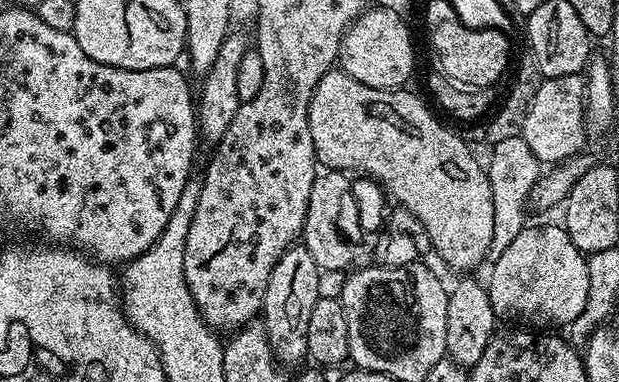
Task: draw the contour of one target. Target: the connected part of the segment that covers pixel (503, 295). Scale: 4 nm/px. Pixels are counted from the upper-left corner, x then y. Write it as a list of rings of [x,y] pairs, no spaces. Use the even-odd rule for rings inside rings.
[[[562,225],[525,226],[491,267],[493,270],[489,282],[487,281],[487,292],[496,319],[511,320],[517,322],[513,324],[531,328],[553,328],[555,324],[571,324],[585,309],[589,281],[587,258],[581,250],[575,248]]]

